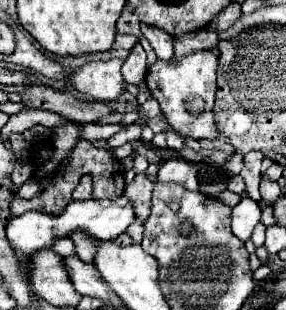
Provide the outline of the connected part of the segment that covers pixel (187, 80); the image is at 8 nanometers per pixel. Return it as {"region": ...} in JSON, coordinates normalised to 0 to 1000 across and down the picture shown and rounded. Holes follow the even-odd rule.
{"region":[[[682,165],[668,177],[647,177],[619,203],[584,203],[584,197],[549,190],[514,223],[507,261],[528,294],[528,313],[549,319],[591,403],[640,442],[752,448],[766,435],[752,384],[745,384],[745,326],[752,326],[752,287],[759,287],[752,229],[759,229],[759,177],[745,165]],[[661,306],[703,306],[717,319],[724,345],[703,371],[668,371],[647,358],[647,313],[661,313]]]}

